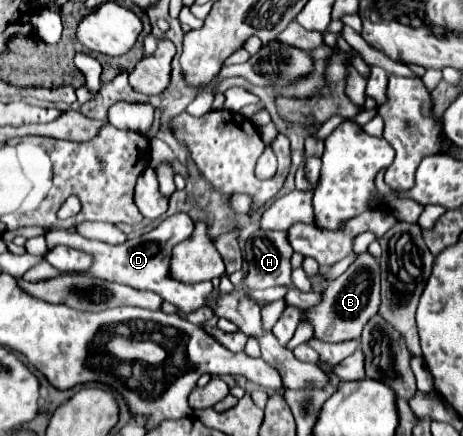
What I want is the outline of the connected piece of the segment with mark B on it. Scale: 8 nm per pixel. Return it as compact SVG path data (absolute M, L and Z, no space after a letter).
M362 252L348 266L348 270L328 286L322 304L306 310L306 318L314 324L314 336L320 336L322 340L328 342L352 340L360 336L364 324L378 312L378 308L380 308L380 264L370 252Z

